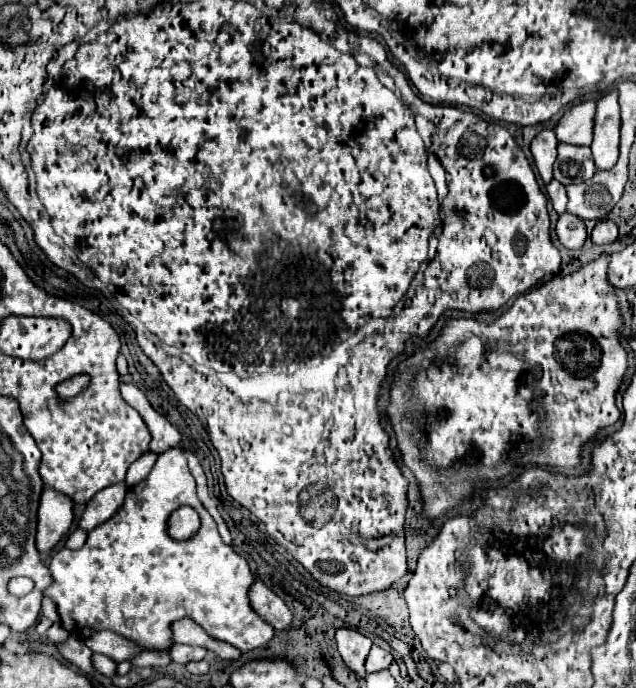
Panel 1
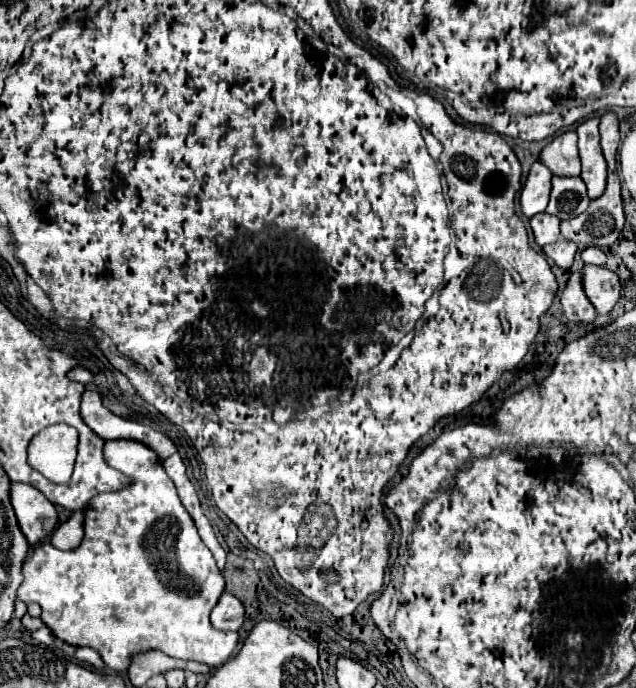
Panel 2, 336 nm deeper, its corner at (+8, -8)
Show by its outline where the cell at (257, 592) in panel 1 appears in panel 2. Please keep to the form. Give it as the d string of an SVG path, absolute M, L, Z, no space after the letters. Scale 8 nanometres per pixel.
M224 593L210 613L210 621L220 631L240 631L244 623L244 605L230 593Z

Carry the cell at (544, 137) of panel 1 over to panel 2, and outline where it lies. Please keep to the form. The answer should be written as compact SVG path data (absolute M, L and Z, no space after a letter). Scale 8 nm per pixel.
M536 161L520 193L520 209L528 219L546 209L550 197L550 179L552 179L550 169L540 161Z

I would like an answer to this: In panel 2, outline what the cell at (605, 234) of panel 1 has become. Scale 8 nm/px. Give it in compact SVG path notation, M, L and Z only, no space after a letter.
M588 247L588 249L582 251L582 261L584 261L584 263L590 263L590 265L604 267L604 265L606 265L606 255L604 255L604 251L600 251L598 247Z

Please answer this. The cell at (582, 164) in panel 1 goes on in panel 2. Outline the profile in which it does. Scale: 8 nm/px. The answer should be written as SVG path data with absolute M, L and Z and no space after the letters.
M554 177L552 179L552 195L546 207L548 215L556 215L558 219L578 217L588 209L586 185L580 177Z

